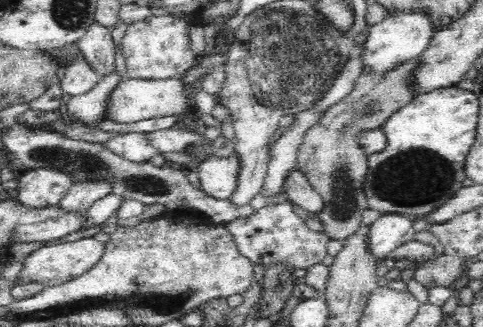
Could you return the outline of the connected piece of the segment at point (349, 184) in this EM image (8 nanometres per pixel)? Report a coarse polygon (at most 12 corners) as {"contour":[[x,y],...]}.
{"contour":[[422,58],[367,66],[297,154],[330,239],[369,208],[361,134],[421,93]]}

